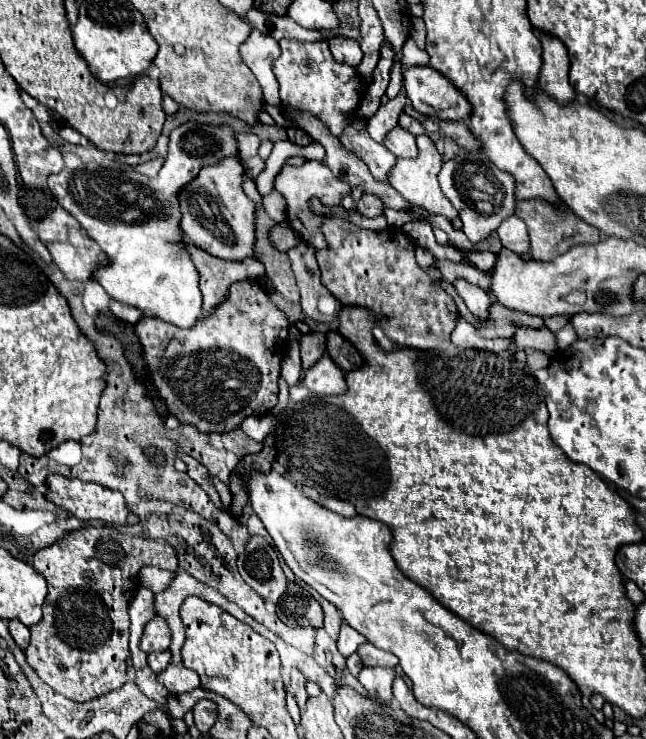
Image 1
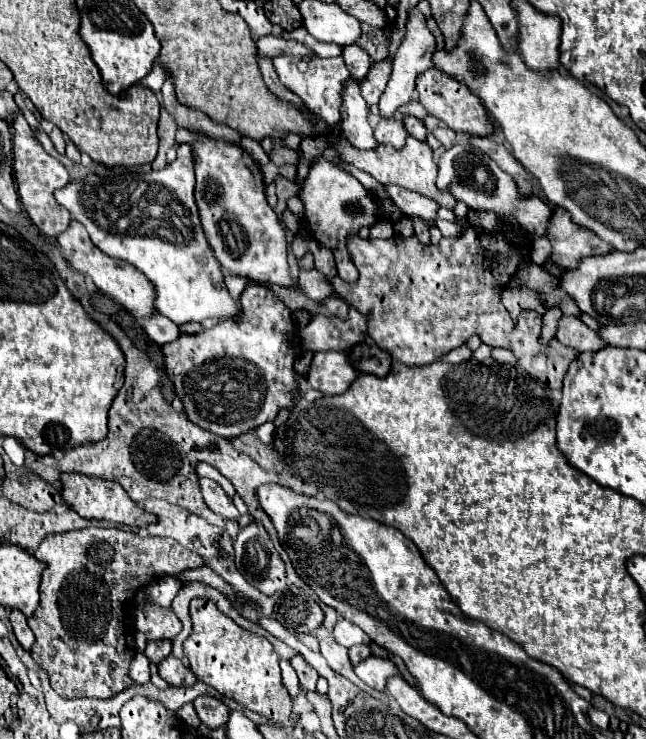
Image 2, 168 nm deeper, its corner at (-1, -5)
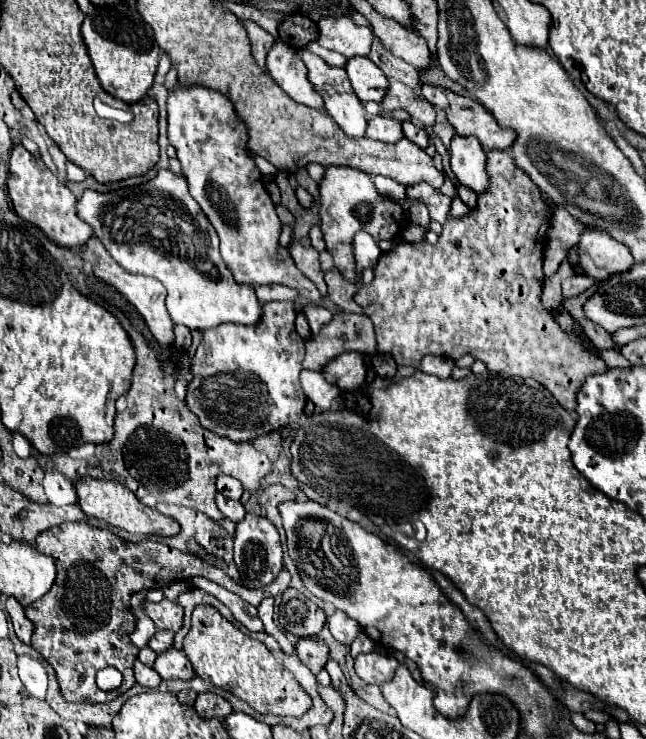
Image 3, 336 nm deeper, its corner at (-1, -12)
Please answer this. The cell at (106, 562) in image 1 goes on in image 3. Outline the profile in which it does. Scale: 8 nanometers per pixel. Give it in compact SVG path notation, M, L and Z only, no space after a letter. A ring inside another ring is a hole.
M86 522L62 524L62 528L42 532L36 538L36 550L54 558L56 580L42 598L26 608L26 616L34 624L32 648L54 668L66 702L110 702L136 684L132 664L138 648L128 638L136 628L136 616L130 608L130 596L134 592L144 588L160 590L162 582L168 586L178 580L202 576L238 594L248 604L258 606L264 598L274 598L290 586L290 574L282 570L270 588L250 590L194 554L152 540L130 542ZM106 666L116 666L124 674L124 684L118 690L104 692L96 686L96 672Z

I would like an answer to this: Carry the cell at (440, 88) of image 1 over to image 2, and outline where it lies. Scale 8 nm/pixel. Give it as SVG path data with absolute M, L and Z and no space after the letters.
M428 69L426 73L422 73L416 81L416 91L420 95L420 103L426 107L428 113L432 113L434 117L442 119L452 131L462 131L462 133L468 133L468 135L492 135L496 131L494 123L490 121L488 117L488 111L486 107L482 105L482 101L470 93L466 89L466 85L462 85L460 81L452 79L450 75L438 71L438 69Z

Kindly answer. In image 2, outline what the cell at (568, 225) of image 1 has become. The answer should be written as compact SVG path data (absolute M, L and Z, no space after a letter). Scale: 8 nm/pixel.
M554 209L550 227L546 231L546 237L550 239L554 251L552 251L552 261L562 265L564 269L576 269L578 261L582 257L592 257L592 255L606 255L614 251L614 247L606 241L602 241L598 235L592 231L576 225L570 219L570 213Z

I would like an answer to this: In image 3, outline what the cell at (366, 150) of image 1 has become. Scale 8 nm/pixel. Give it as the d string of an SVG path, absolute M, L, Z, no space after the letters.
M300 48L298 50L298 58L306 64L308 72L310 72L310 82L314 84L314 88L320 92L320 96L324 98L324 104L326 104L326 112L332 116L332 120L340 126L340 130L348 136L348 138L364 138L366 134L366 112L364 112L364 106L360 102L360 98L356 96L350 80L348 80L348 74L344 68L334 68L334 66L328 66L322 58L314 56L312 52L308 52L306 48Z

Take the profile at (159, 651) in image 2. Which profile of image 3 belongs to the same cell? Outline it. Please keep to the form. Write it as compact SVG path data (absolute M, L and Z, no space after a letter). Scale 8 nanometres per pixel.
M156 632L156 634L150 638L148 646L150 646L154 652L162 654L162 652L166 652L166 650L172 648L172 638L174 638L172 632Z

